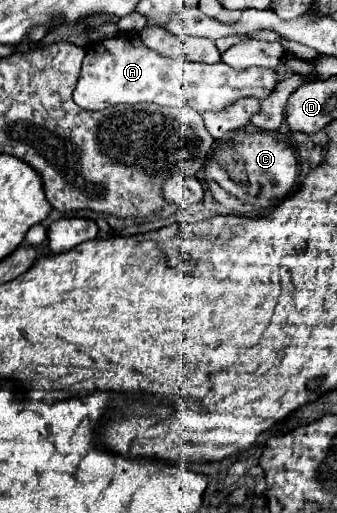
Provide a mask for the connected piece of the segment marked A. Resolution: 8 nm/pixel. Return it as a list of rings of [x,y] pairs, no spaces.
[[[117,34],[87,48],[81,78],[73,92],[73,100],[83,110],[105,110],[115,104],[139,104],[153,102],[159,106],[193,108],[199,114],[207,110],[223,110],[237,98],[253,96],[257,100],[267,98],[279,82],[275,70],[247,68],[235,70],[227,64],[195,64],[167,60],[165,56],[151,52],[137,34]]]

